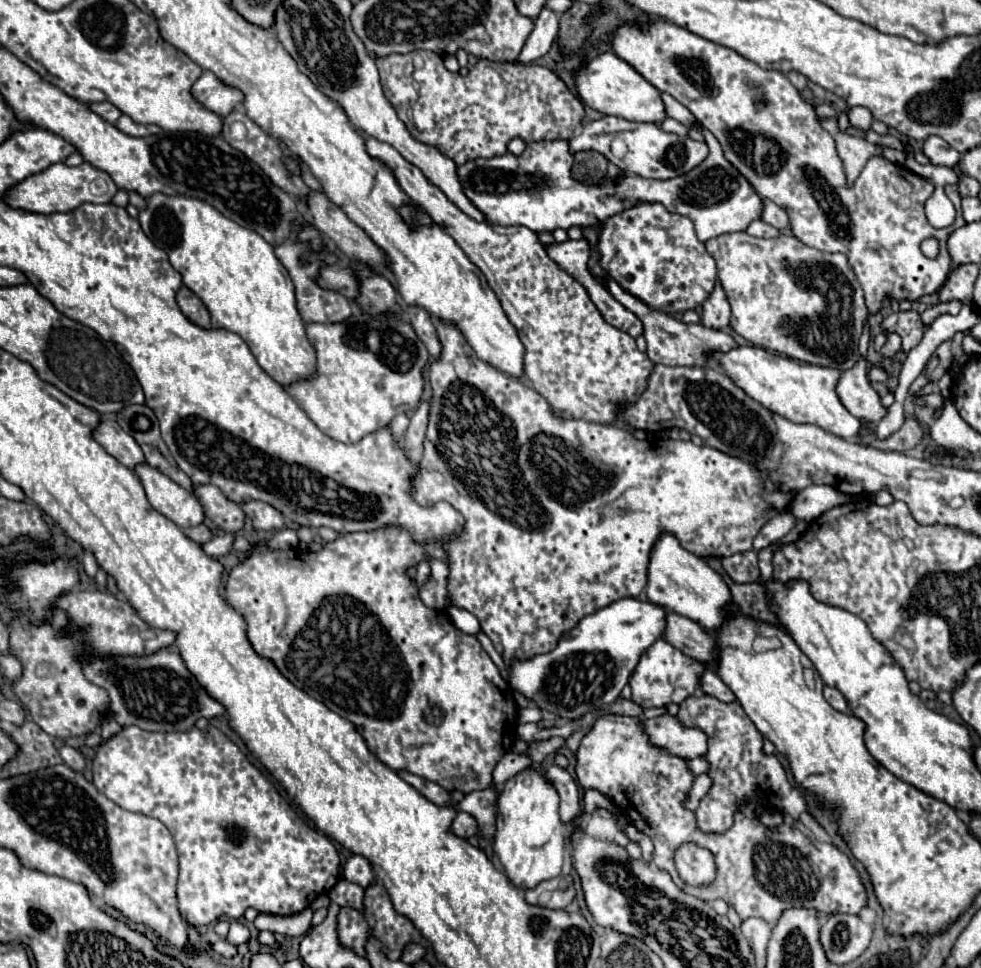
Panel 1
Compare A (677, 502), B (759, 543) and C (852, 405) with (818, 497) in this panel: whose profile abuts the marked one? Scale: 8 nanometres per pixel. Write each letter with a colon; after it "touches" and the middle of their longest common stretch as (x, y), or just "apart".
A: touches (791, 501)
B: touches (793, 515)
C: apart

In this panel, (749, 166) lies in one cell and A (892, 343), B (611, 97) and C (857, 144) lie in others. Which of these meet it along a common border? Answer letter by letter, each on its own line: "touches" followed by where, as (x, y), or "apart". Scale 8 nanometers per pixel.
A: apart
B: touches (637, 71)
C: touches (842, 160)

